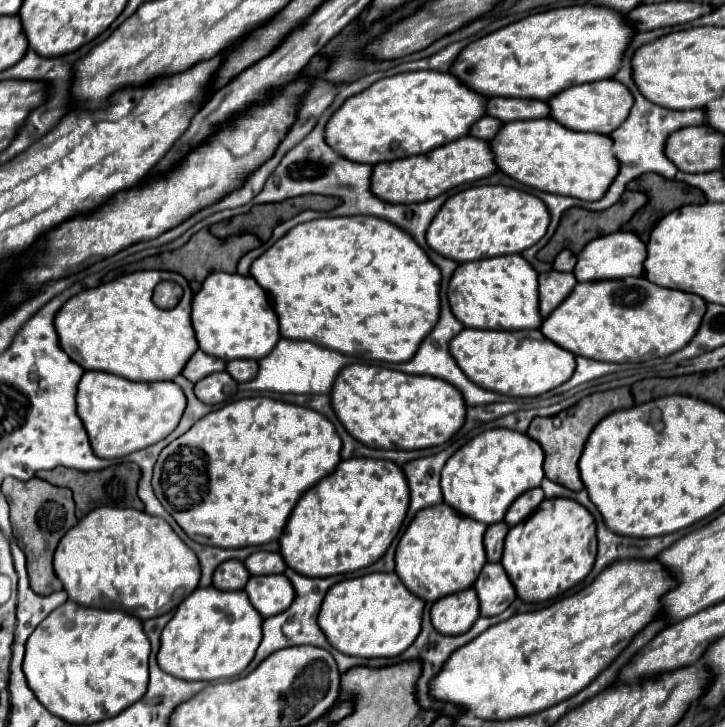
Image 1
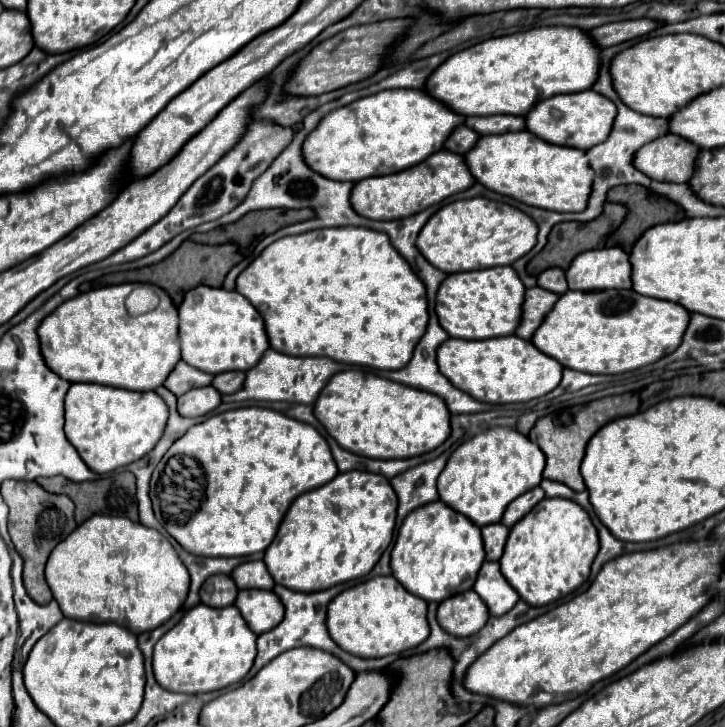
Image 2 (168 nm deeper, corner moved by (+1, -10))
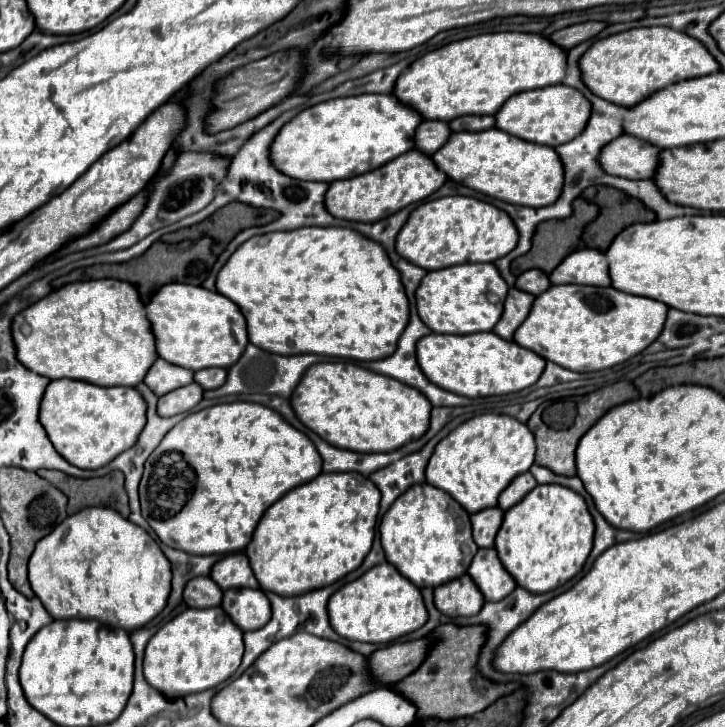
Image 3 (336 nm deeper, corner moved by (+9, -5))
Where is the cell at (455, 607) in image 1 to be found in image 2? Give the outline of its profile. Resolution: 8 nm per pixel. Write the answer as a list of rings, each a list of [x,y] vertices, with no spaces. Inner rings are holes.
[[[474,590],[450,596],[450,600],[440,602],[438,606],[440,626],[454,636],[472,636],[488,618],[490,612]]]

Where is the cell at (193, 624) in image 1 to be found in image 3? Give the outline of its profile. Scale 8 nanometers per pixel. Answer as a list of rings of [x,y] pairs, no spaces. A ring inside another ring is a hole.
[[[222,607],[184,609],[164,623],[146,645],[144,675],[164,695],[190,695],[216,687],[230,679],[240,667],[244,653],[242,629],[232,623]]]

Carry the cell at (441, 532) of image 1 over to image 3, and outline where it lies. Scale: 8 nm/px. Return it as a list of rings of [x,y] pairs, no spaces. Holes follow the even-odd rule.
[[[422,483],[422,487],[412,487],[406,495],[400,495],[392,503],[390,511],[382,517],[380,537],[382,537],[382,547],[384,547],[388,563],[392,563],[418,589],[424,589],[424,587],[434,589],[452,579],[458,579],[460,575],[466,573],[468,565],[472,563],[472,557],[478,551],[476,543],[472,541],[470,515],[466,511],[462,511],[462,507],[458,503],[454,503],[454,499],[450,499],[450,495],[432,487],[430,483]]]

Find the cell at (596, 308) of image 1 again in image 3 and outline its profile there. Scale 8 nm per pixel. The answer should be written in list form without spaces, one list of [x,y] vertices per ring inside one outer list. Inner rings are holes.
[[[552,285],[536,297],[530,315],[514,333],[514,341],[570,371],[602,371],[652,345],[666,323],[668,309],[662,301],[630,295],[614,287]]]

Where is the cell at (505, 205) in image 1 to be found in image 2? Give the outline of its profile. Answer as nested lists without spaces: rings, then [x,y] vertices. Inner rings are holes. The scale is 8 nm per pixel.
[[[470,198],[450,202],[434,212],[418,234],[416,246],[434,268],[446,274],[456,274],[464,270],[508,266],[534,248],[536,234],[538,228],[534,220],[522,210],[504,202]]]

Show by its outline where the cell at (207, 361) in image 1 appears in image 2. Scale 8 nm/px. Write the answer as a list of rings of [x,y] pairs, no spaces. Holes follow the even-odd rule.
[[[178,362],[174,366],[174,370],[168,374],[164,386],[174,394],[174,396],[182,396],[184,392],[192,390],[192,388],[202,388],[208,386],[212,382],[212,376],[206,372],[200,372],[196,368],[190,368],[186,362]]]

